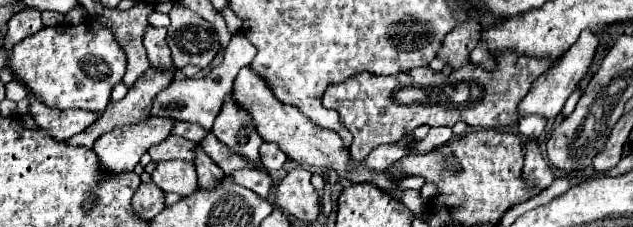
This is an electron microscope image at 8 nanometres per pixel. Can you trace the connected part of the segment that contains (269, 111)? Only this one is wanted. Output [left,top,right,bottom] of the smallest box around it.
[234,67,400,195]

